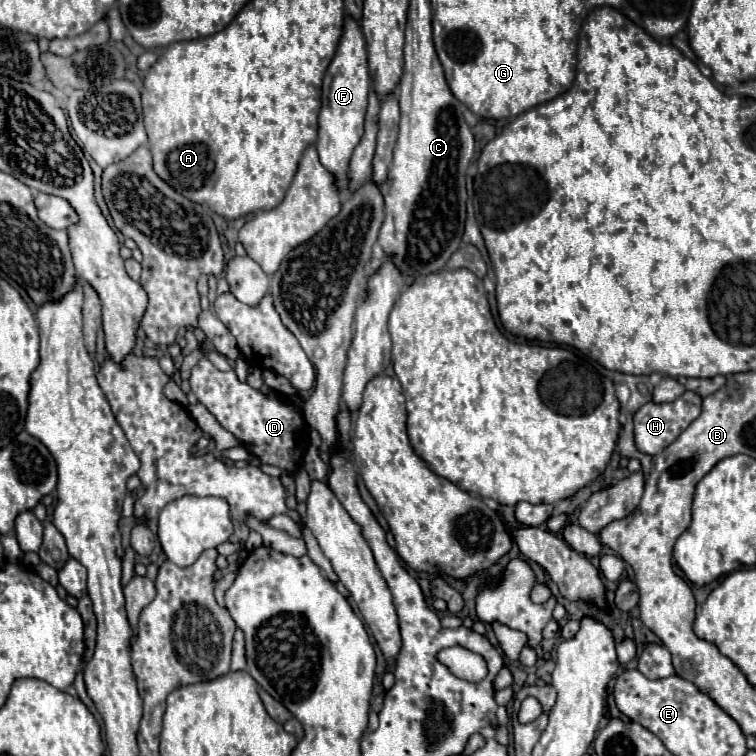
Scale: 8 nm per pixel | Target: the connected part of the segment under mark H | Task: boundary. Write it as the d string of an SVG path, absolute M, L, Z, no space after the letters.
M684 392L676 402L668 404L654 404L648 402L644 404L636 414L634 414L634 442L636 448L642 454L656 456L660 454L666 446L670 446L680 432L684 432L692 420L696 420L702 412L702 398L696 392Z

